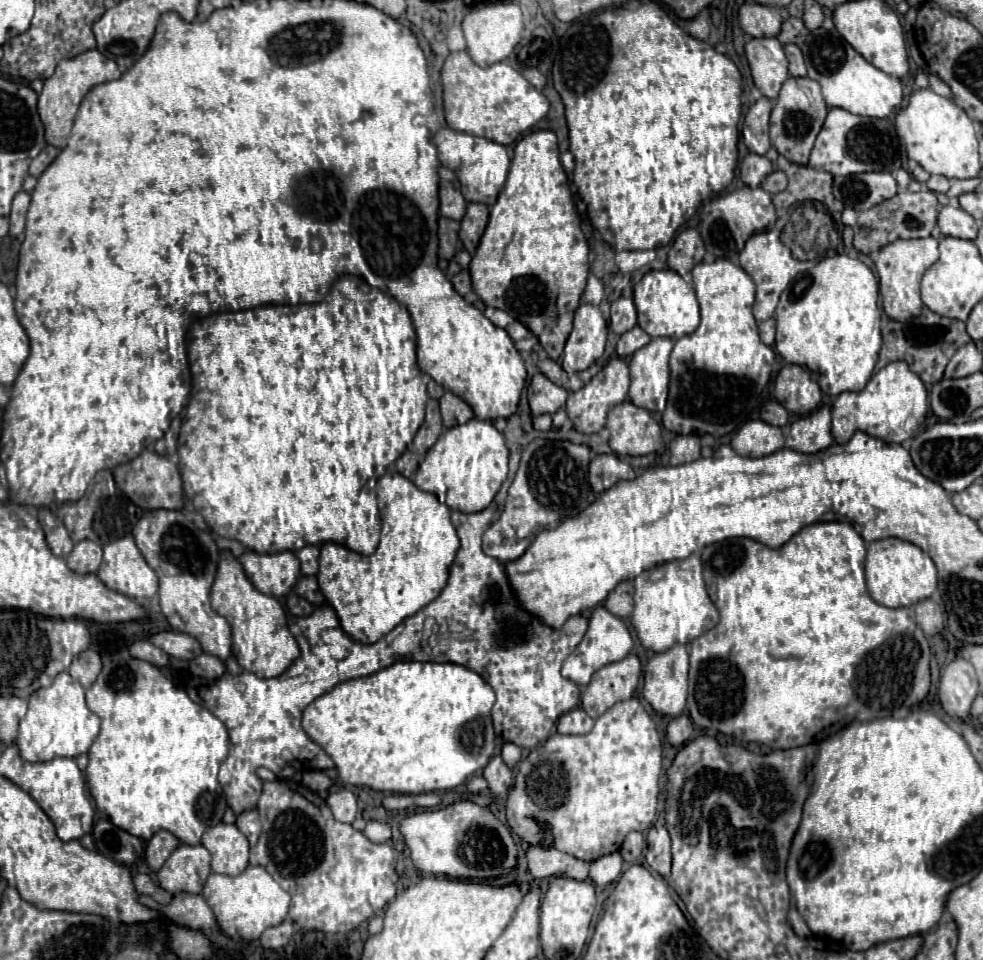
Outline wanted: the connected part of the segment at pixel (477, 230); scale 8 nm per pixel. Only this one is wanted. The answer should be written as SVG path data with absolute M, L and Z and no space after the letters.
M468 204L466 206L466 214L460 222L458 238L470 254L474 254L474 250L480 242L480 236L484 234L484 228L488 224L488 218L490 218L490 210L486 204Z

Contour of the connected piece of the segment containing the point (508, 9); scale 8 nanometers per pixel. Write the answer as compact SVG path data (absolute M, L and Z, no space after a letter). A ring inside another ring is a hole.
M492 4L484 6L476 12L470 12L462 20L464 38L468 44L468 54L478 66L490 66L494 62L506 60L508 54L514 50L514 46L520 42L522 34L522 12L516 4Z

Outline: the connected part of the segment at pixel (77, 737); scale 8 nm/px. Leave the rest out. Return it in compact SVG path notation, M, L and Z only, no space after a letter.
M60 672L48 688L40 688L30 696L28 712L20 722L16 746L28 762L46 762L58 756L86 754L100 732L100 718L92 714L84 700L84 688L68 672Z

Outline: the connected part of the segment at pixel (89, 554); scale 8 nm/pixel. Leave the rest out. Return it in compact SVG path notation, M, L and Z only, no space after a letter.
M82 540L74 546L74 550L66 556L68 566L78 574L96 572L102 562L102 546L92 540Z

